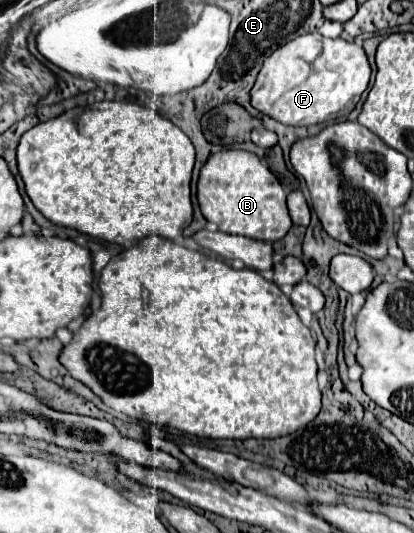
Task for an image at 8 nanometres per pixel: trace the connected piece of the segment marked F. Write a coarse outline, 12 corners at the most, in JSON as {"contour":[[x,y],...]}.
{"contour":[[306,34],[250,90],[286,126],[348,114],[368,88],[360,46]]}

